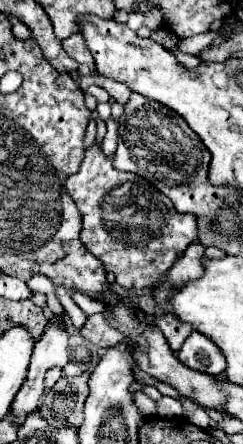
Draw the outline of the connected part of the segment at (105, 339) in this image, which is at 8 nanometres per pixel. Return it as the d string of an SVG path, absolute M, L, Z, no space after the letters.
M94 314L86 320L86 324L82 326L80 334L90 340L94 346L100 346L100 348L110 348L110 346L116 346L118 342L122 342L122 332L116 330L114 326L108 324L106 320L106 314Z

